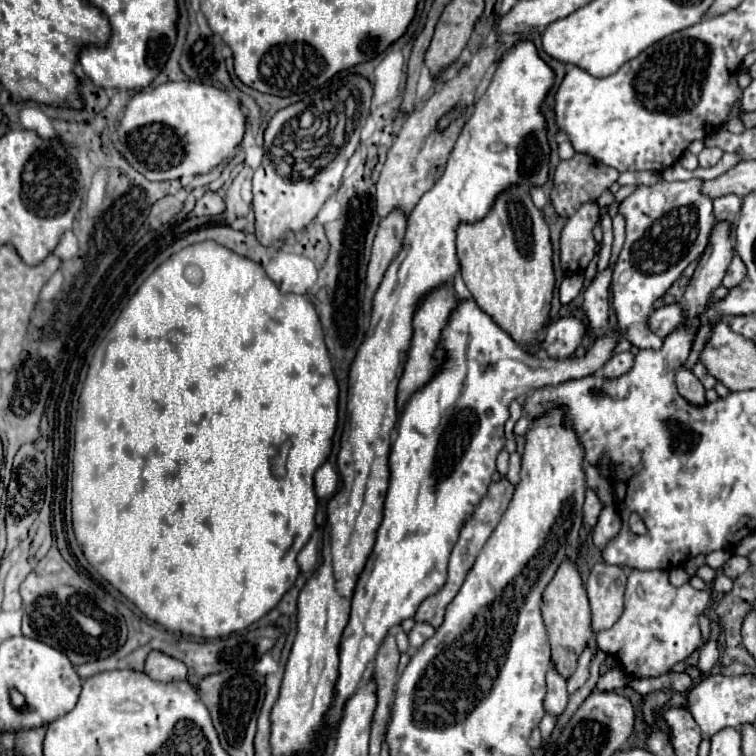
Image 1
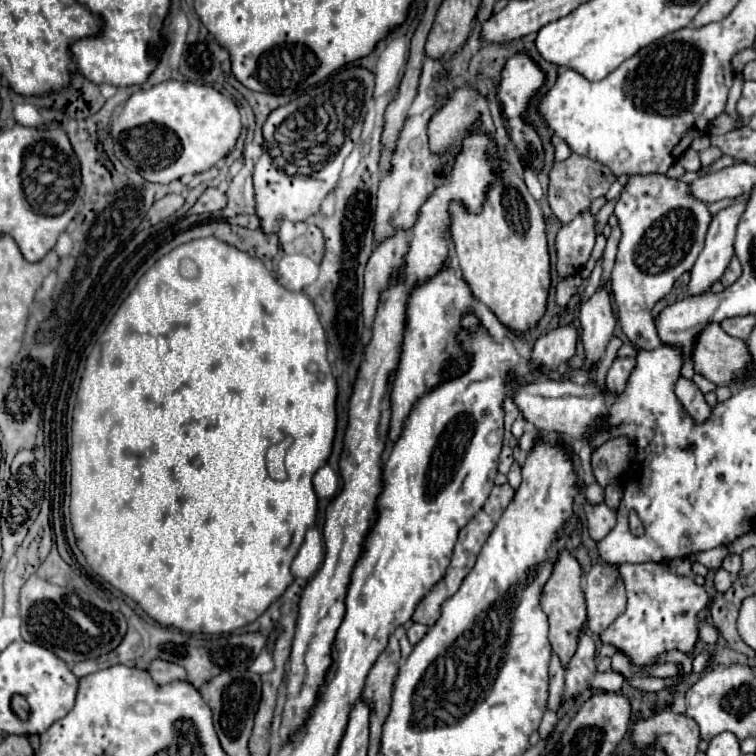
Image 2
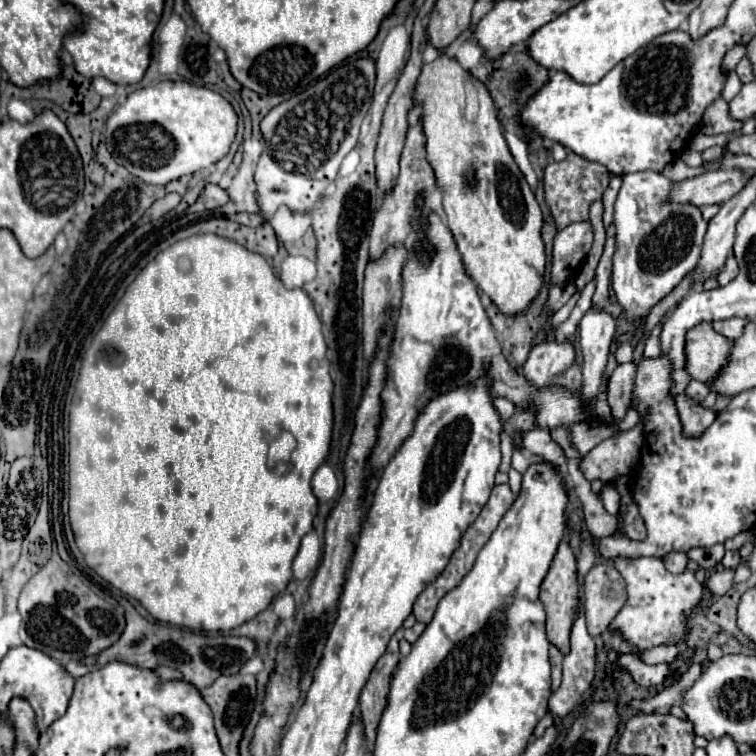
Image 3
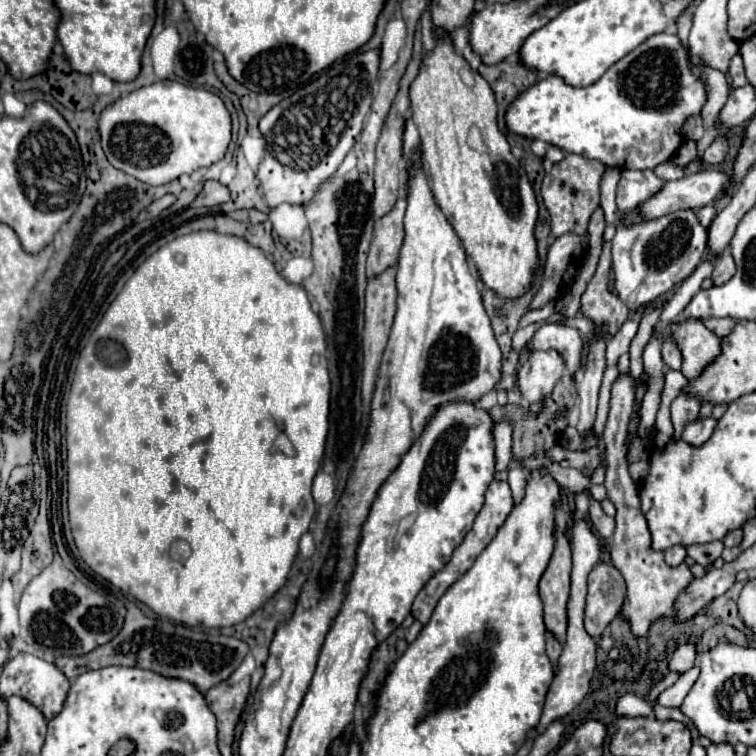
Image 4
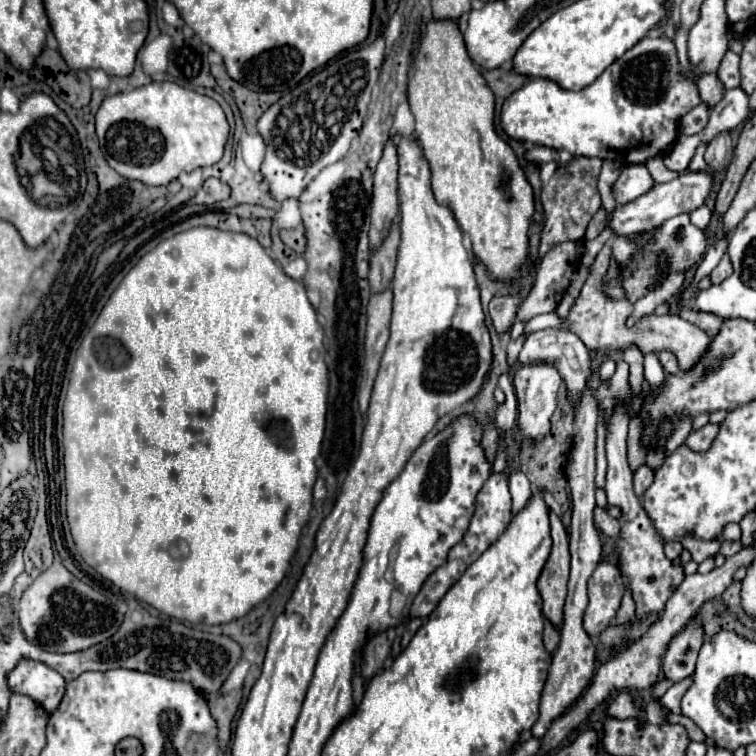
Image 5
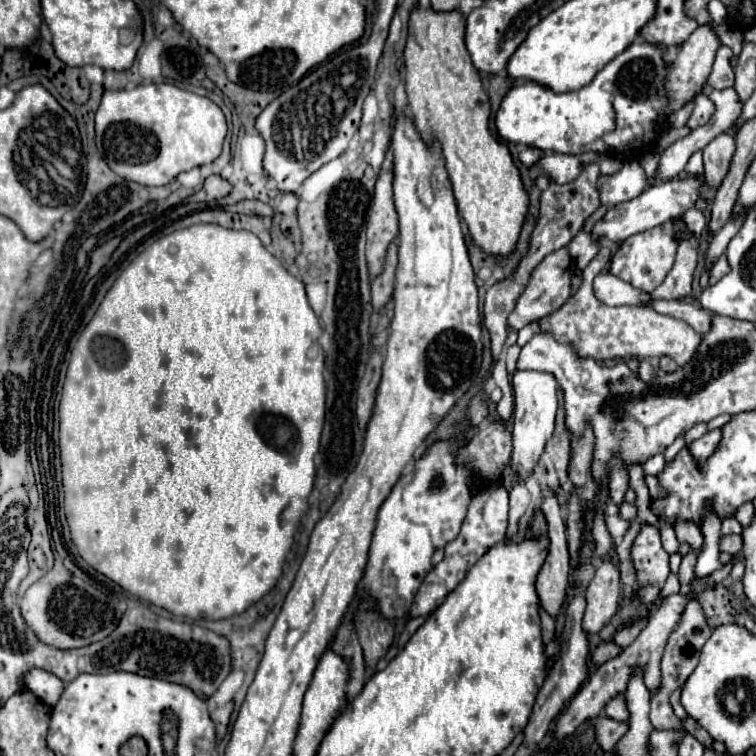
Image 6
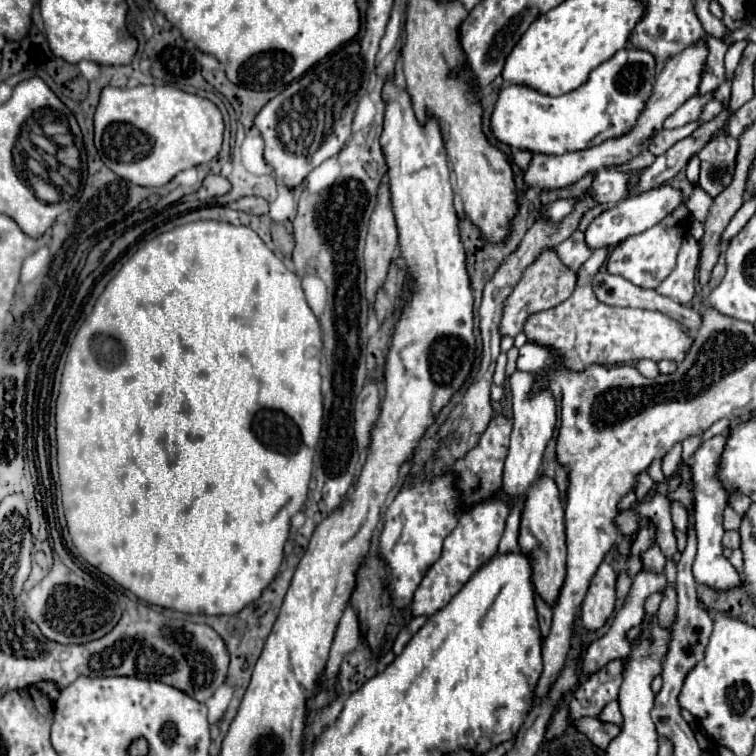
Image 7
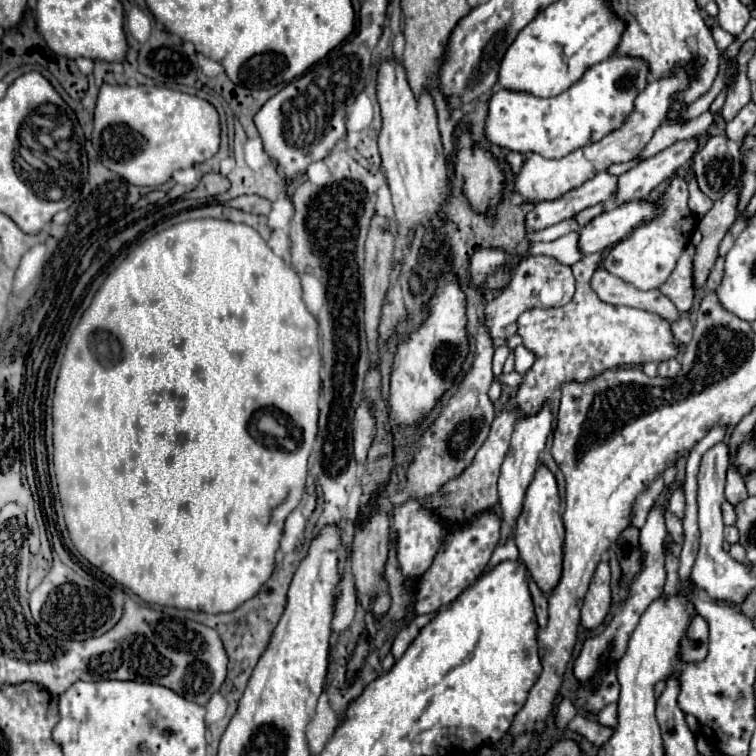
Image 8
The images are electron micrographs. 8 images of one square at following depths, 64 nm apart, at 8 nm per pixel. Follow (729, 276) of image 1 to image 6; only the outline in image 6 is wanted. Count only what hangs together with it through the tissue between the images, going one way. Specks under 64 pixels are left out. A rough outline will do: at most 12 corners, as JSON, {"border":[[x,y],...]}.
{"border":[[722,254],[710,270],[710,286],[724,278],[730,270]]}

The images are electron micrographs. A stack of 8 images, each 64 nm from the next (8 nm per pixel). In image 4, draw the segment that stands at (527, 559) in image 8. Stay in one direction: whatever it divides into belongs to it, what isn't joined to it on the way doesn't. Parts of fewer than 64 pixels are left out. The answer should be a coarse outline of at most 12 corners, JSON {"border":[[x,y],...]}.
{"border":[[556,528],[556,546],[538,590],[546,628],[564,642],[572,552]]}

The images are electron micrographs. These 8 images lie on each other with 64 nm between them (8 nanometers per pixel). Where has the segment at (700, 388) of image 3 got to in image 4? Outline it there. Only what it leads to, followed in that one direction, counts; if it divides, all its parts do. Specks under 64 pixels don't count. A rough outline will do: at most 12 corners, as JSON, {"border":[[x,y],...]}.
{"border":[[680,396],[672,402],[674,440],[700,410],[698,398]]}

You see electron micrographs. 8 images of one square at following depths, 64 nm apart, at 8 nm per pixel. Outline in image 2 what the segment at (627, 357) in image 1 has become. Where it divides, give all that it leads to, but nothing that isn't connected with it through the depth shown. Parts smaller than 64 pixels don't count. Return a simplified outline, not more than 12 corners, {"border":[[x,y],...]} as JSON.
{"border":[[616,358],[606,376],[612,394],[626,388],[634,358]]}

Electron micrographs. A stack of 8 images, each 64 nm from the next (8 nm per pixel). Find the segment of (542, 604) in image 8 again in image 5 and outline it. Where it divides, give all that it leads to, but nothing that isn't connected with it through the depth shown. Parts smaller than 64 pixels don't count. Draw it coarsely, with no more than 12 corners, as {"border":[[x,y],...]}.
{"border":[[544,622],[544,646],[554,652],[560,642],[560,630]]}

